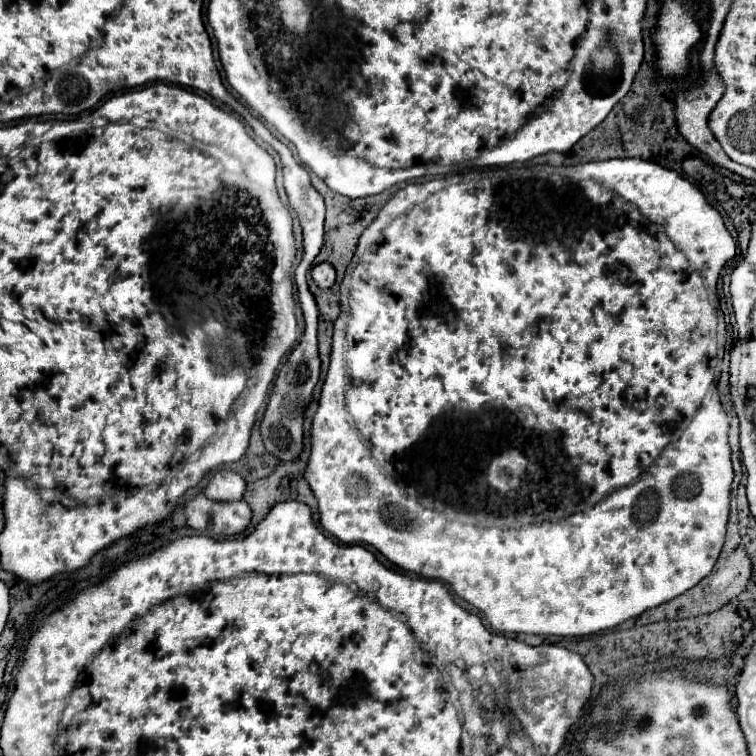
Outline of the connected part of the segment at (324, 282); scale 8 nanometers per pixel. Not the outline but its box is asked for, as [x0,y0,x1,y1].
[311,263,335,289]

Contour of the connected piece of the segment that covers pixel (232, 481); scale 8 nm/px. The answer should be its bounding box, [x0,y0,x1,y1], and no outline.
[205,471,245,501]

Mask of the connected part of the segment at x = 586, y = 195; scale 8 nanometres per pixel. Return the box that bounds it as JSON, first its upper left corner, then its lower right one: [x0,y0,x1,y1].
[305,153,737,637]

